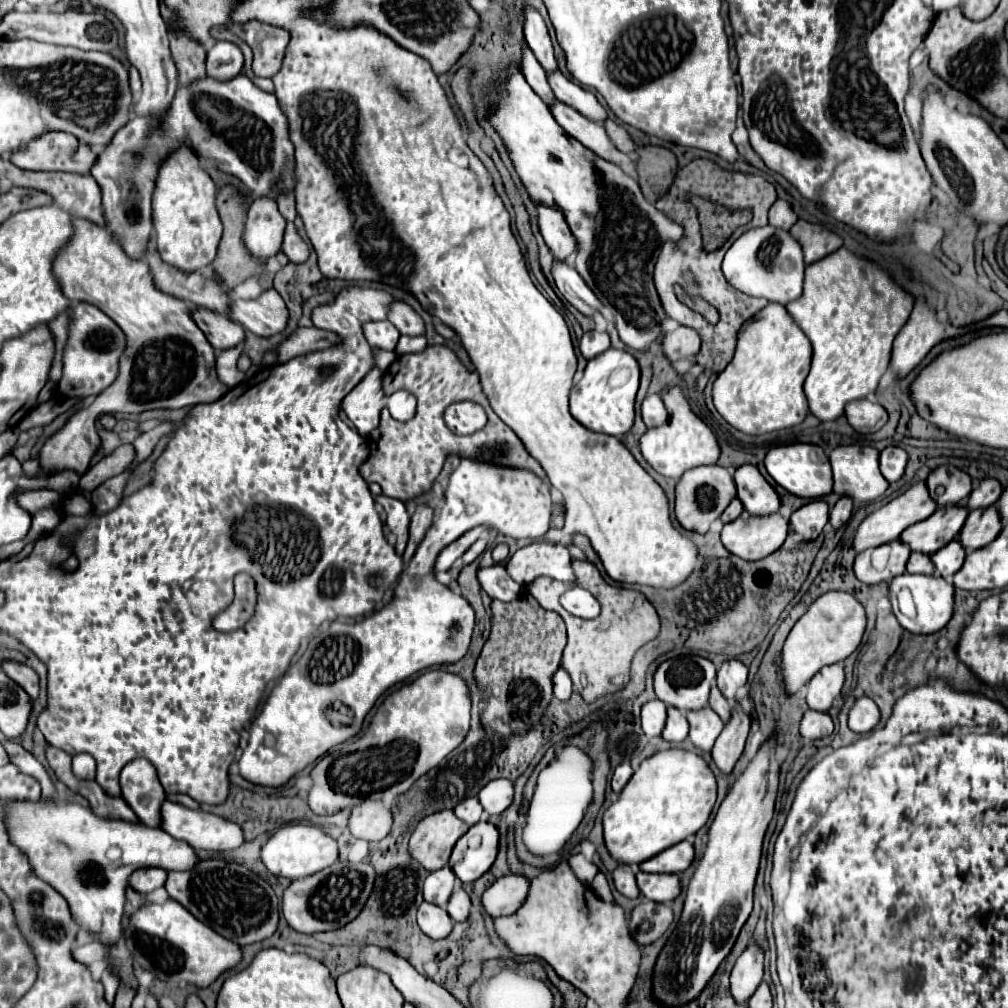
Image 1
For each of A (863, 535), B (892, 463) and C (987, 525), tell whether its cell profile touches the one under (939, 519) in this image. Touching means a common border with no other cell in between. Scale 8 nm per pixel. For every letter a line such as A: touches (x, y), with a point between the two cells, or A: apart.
A: touches (917, 522)
B: apart
C: touches (962, 525)

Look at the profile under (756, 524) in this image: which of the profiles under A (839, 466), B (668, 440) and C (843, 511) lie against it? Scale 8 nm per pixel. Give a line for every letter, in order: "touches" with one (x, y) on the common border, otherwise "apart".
A: apart
B: apart
C: apart

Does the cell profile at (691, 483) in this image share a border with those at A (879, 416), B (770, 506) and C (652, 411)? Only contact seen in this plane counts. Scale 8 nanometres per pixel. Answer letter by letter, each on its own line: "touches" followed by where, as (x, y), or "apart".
A: apart
B: touches (735, 485)
C: apart

